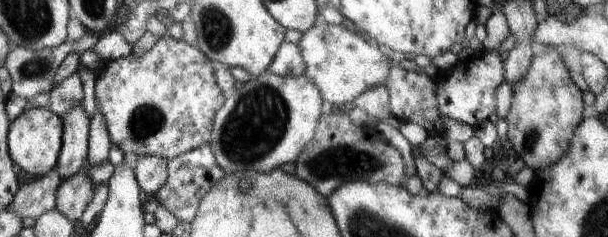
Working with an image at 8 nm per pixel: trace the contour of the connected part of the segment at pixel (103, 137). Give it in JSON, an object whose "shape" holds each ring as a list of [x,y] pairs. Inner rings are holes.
{"shape":[[[98,106],[98,108],[95,108],[90,121],[87,166],[98,166],[98,164],[109,160],[109,150],[112,142],[106,126],[106,120],[100,112],[100,106]]]}

